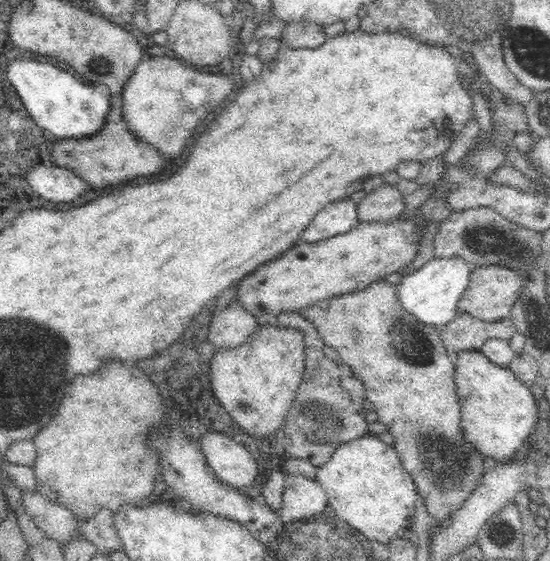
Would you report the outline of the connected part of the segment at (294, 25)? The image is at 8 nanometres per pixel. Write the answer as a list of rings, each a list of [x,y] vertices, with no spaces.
[[[306,17],[286,21],[281,31],[281,40],[293,49],[315,49],[323,45],[327,39],[329,38],[323,32],[323,23]]]

